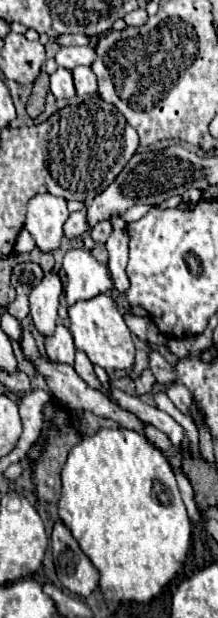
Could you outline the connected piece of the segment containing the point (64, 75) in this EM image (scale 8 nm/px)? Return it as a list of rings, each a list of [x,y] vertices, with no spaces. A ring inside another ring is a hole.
[[[58,67],[50,75],[50,91],[54,93],[56,99],[72,99],[76,95],[76,89],[72,83],[72,73],[64,67]]]

